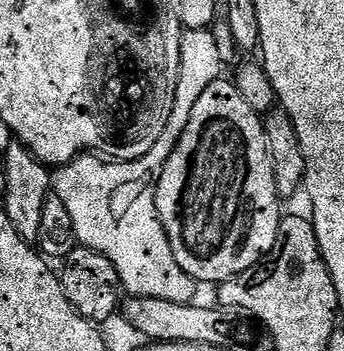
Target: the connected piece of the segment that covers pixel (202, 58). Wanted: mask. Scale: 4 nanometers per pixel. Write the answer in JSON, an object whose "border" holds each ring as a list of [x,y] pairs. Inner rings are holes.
{"border":[[[185,28],[179,42],[179,82],[175,86],[175,102],[171,110],[171,118],[167,118],[167,126],[163,134],[159,134],[159,142],[153,149],[138,160],[114,160],[102,158],[97,154],[82,154],[69,164],[62,164],[52,173],[51,192],[62,202],[69,205],[71,223],[77,227],[77,243],[80,247],[90,248],[115,266],[121,279],[122,289],[129,296],[145,298],[163,298],[167,302],[191,304],[198,299],[198,281],[191,279],[175,262],[175,254],[171,250],[171,242],[165,233],[163,222],[157,213],[157,183],[163,174],[163,166],[167,166],[167,158],[175,150],[183,130],[187,126],[187,118],[191,118],[191,110],[195,110],[195,102],[199,102],[203,90],[211,86],[211,82],[222,79],[223,63],[220,48],[223,44],[216,41],[209,28]]]}

